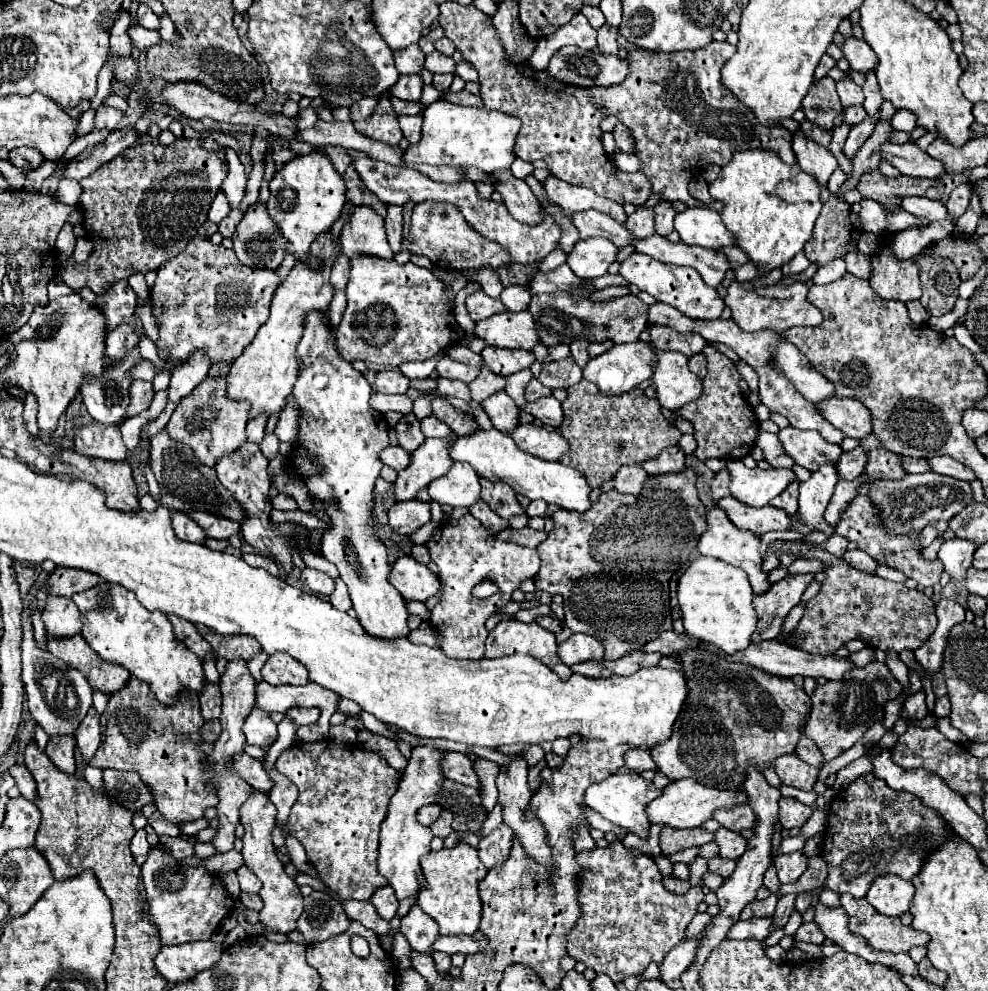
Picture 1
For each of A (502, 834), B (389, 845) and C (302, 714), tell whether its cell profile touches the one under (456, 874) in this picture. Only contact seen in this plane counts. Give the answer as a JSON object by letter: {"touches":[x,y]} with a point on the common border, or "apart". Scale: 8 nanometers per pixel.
{"A":{"touches":[481,859]},"B":{"touches":[421,870]},"C":"apart"}

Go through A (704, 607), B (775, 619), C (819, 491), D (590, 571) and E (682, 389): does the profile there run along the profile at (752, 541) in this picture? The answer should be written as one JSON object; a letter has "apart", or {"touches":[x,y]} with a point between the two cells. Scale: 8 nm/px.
{"A":{"touches":[733,566]},"B":{"touches":[763,592]},"C":"apart","D":{"touches":[703,531]},"E":"apart"}

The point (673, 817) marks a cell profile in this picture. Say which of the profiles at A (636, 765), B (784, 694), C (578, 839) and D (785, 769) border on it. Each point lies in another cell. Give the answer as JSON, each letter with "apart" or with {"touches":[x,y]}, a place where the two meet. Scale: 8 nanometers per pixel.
{"A":"apart","B":{"touches":[707,785]},"C":"apart","D":"apart"}

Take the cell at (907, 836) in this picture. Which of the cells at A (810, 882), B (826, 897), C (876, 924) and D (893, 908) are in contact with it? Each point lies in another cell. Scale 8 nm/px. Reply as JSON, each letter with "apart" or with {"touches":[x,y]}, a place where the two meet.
{"A":{"touches":[827,868]},"B":{"touches":[831,889]},"C":{"touches":[852,896]},"D":{"touches":[886,874]}}

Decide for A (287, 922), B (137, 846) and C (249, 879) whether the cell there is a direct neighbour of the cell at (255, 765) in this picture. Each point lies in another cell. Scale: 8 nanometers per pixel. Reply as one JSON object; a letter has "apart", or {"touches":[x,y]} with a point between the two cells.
{"A":{"touches":[261,792]},"B":"apart","C":"apart"}

